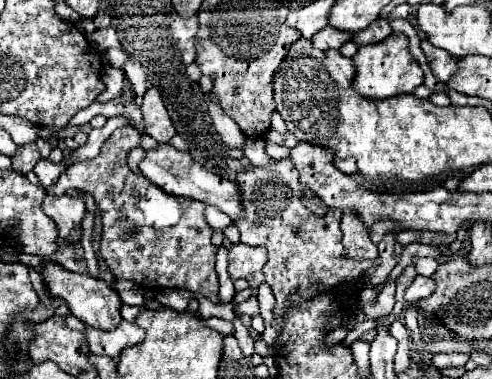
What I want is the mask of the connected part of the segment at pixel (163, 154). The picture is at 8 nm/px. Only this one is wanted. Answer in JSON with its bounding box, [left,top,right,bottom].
[139,144,243,220]

